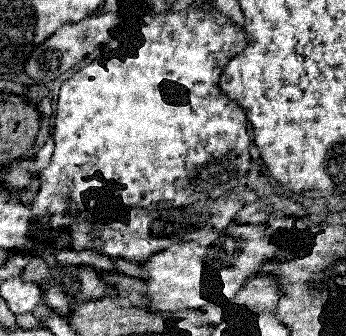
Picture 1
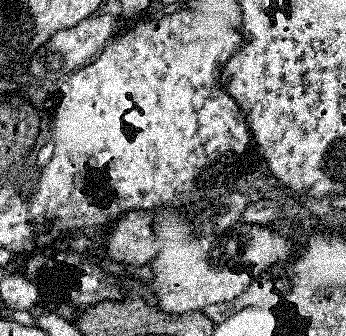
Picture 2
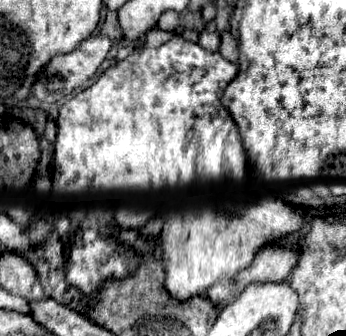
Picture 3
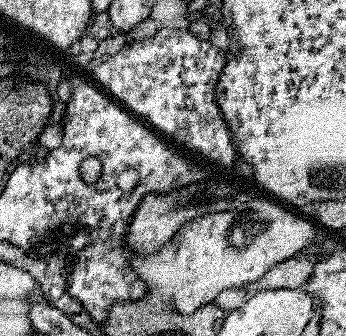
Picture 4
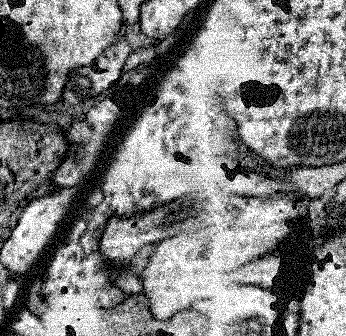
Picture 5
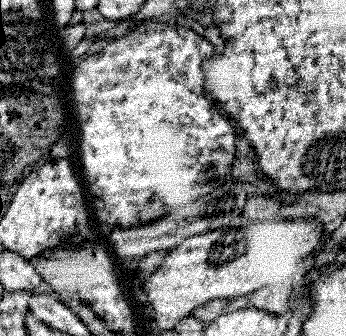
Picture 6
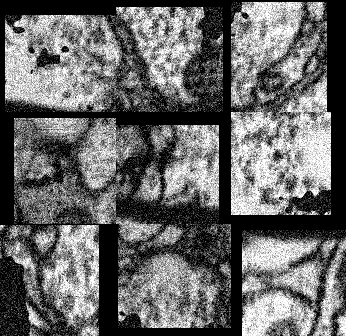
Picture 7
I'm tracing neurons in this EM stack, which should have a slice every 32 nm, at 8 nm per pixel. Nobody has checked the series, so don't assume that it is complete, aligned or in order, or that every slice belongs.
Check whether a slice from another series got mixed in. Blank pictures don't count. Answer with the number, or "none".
none

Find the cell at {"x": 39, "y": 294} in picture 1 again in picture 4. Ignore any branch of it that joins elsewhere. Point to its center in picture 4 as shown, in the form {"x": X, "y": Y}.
{"x": 7, "y": 282}

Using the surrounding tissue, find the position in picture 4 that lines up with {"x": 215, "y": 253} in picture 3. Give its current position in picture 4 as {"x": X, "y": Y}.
{"x": 220, "y": 276}

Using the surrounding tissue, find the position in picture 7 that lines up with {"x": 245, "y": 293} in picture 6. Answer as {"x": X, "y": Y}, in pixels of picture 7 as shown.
{"x": 276, "y": 272}

